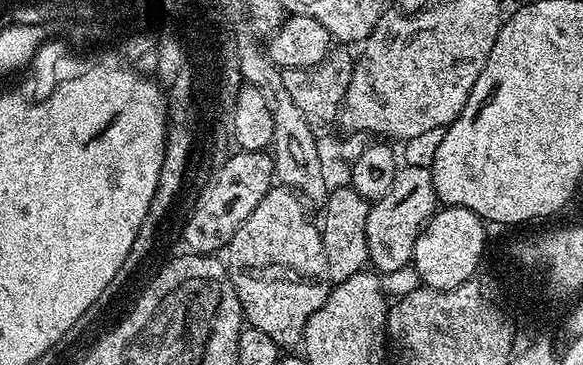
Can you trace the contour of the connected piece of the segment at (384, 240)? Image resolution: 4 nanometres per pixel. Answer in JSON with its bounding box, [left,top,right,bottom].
[367,165,440,274]

